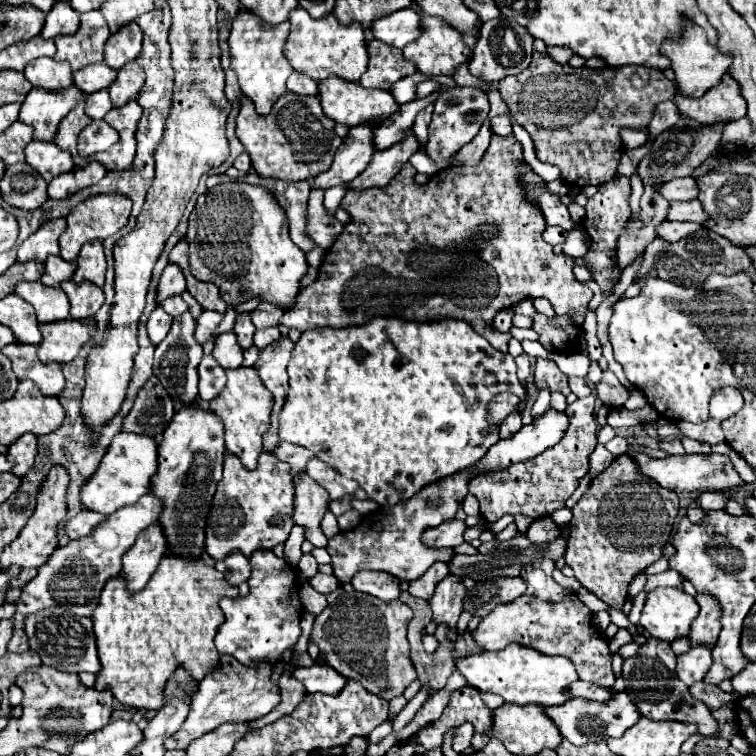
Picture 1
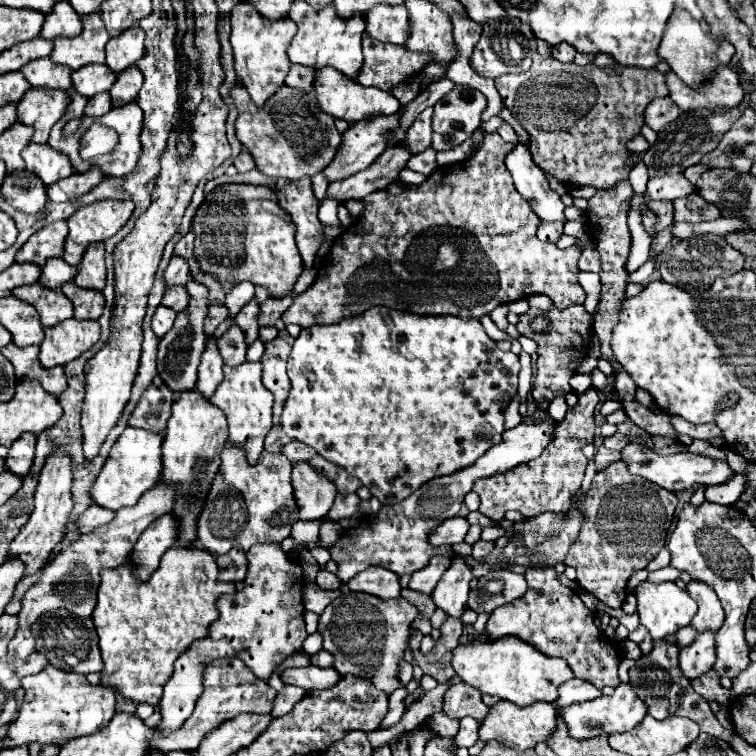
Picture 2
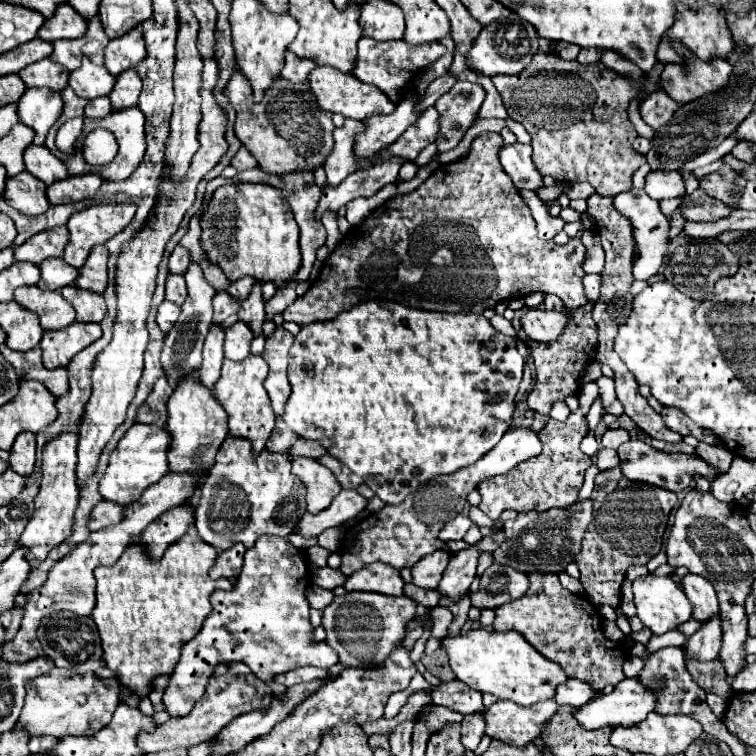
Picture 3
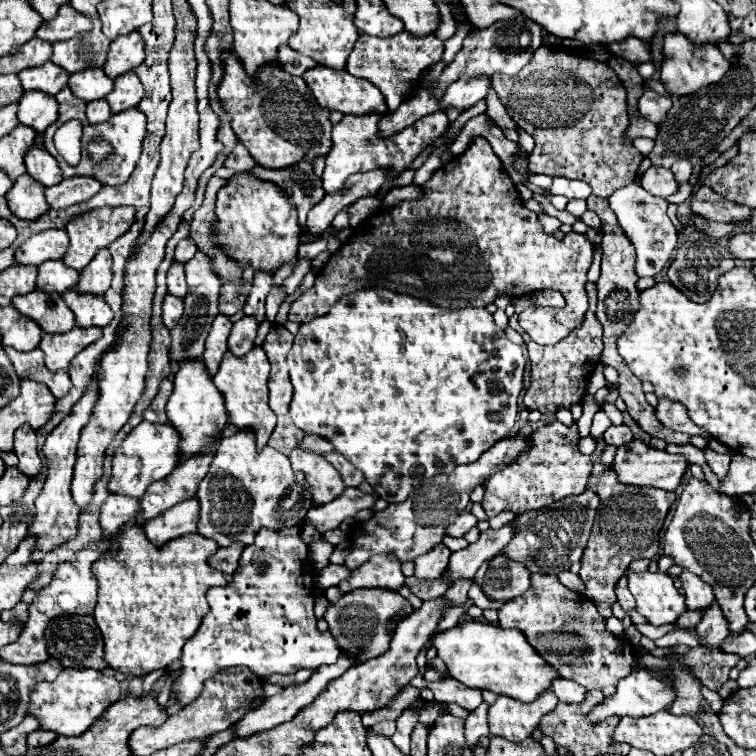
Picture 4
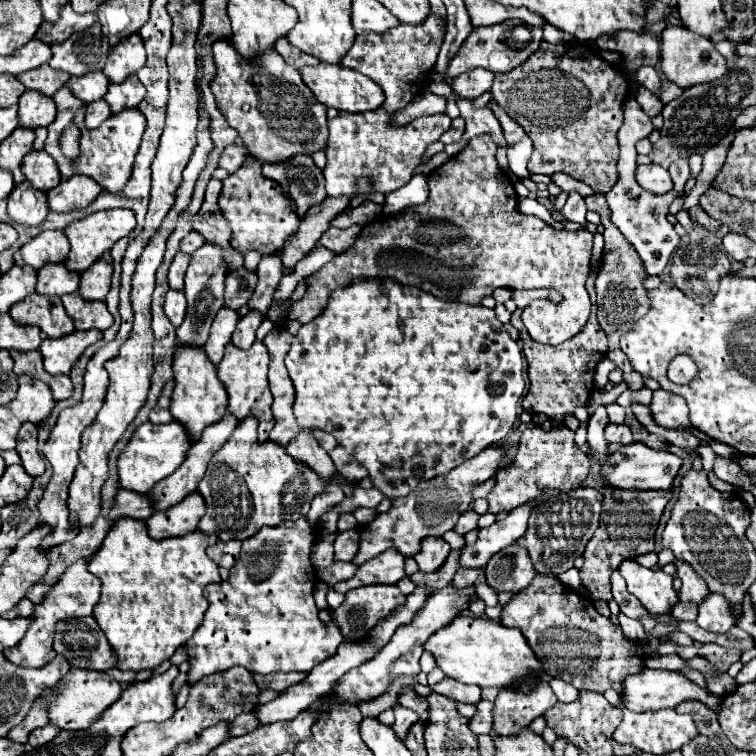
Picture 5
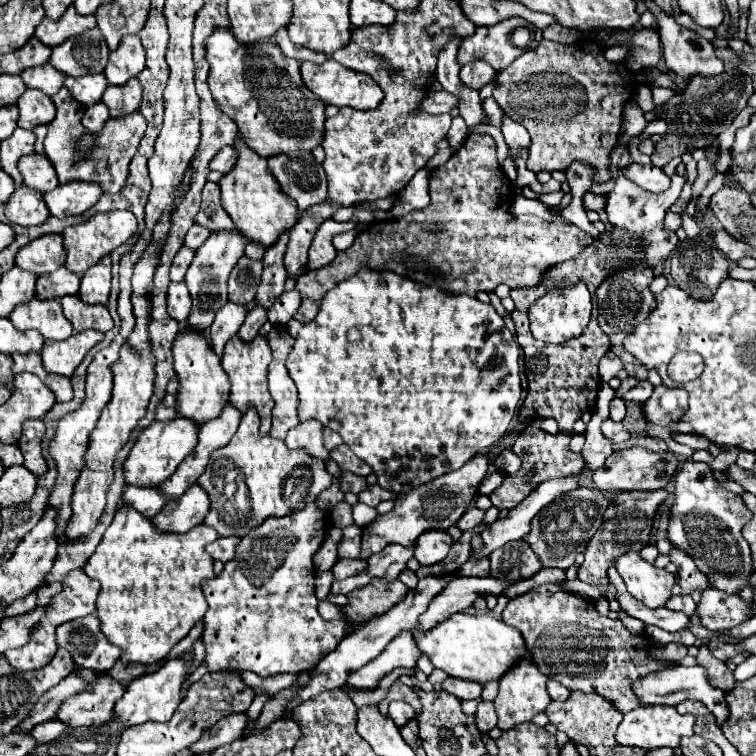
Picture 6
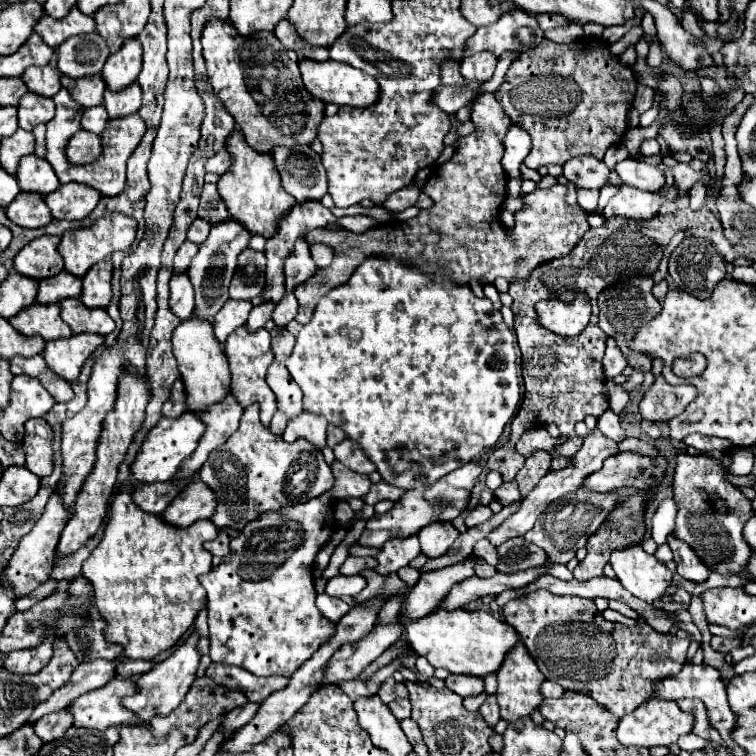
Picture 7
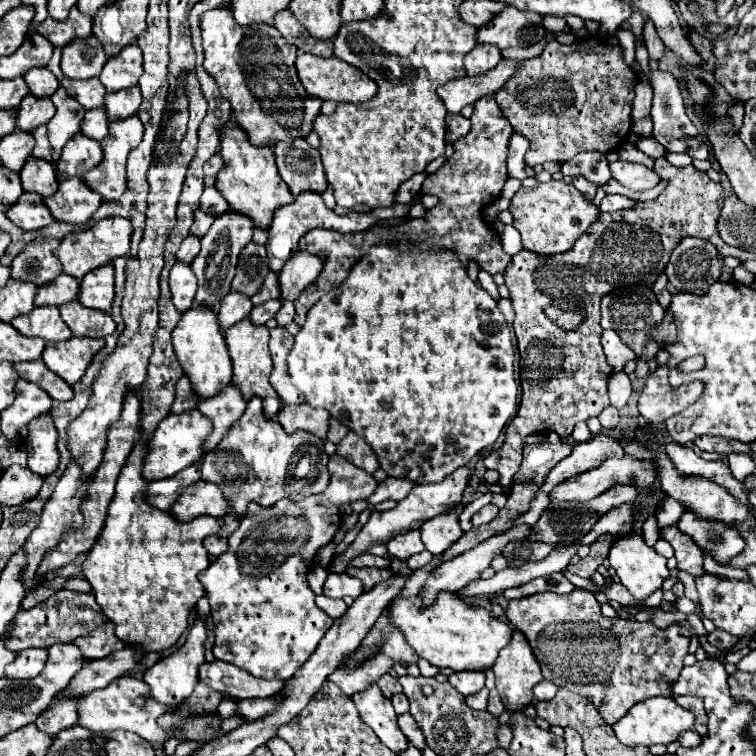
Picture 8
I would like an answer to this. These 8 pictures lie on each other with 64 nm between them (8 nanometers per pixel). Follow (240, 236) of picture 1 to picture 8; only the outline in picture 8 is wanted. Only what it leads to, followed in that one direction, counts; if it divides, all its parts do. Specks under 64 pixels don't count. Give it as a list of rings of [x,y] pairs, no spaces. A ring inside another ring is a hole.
[[[228,122],[226,128],[220,134],[220,154],[224,156],[224,170],[216,176],[216,188],[230,204],[230,210],[236,210],[236,214],[252,218],[256,228],[268,230],[272,224],[274,210],[286,204],[292,204],[294,196],[288,192],[288,186],[284,180],[280,180],[280,174],[276,170],[274,152],[272,148],[256,148],[248,142],[248,136],[240,126],[234,122]]]

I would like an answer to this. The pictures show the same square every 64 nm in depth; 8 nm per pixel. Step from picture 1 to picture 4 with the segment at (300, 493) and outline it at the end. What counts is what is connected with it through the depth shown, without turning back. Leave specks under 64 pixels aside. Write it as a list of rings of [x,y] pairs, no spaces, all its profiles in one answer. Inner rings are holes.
[[[296,446],[290,454],[290,462],[292,462],[294,472],[304,474],[304,478],[310,486],[314,506],[328,504],[330,500],[334,500],[336,496],[340,496],[344,492],[346,486],[344,486],[340,474],[336,472],[336,468],[332,468],[332,464],[328,464],[324,460],[324,456],[304,452],[304,450],[300,450],[300,446]]]

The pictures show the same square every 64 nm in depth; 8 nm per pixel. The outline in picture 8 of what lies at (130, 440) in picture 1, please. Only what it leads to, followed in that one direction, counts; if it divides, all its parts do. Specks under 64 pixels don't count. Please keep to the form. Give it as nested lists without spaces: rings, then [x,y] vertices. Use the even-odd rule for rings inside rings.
[[[196,408],[190,412],[182,412],[182,414],[168,414],[158,424],[152,438],[148,440],[148,454],[146,454],[144,466],[142,466],[144,480],[148,480],[148,482],[164,480],[188,466],[192,466],[196,460],[200,460],[202,442],[206,440],[206,436],[210,432],[212,432],[212,422],[206,416],[202,416]]]

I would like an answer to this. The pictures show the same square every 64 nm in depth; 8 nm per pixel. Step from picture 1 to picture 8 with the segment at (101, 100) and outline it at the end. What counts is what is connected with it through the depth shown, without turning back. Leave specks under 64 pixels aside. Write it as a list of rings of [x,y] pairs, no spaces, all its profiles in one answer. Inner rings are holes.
[[[94,108],[94,110],[86,110],[84,120],[82,120],[82,134],[92,136],[94,140],[102,142],[104,136],[108,134],[108,118],[106,118],[106,110],[104,108]]]

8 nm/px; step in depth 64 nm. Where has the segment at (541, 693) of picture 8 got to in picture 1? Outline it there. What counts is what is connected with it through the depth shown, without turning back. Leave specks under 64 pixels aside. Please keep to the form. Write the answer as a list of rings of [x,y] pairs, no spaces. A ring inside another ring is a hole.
[[[576,680],[572,686],[570,686],[570,696],[572,698],[590,698],[590,700],[610,700],[612,698],[612,692],[610,688],[606,686],[598,686],[598,684],[592,684],[592,682],[584,682],[584,680]]]

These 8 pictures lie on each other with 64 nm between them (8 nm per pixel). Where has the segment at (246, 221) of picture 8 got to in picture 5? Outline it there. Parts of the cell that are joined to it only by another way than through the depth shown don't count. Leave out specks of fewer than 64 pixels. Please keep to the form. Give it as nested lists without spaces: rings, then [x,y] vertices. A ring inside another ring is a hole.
[[[204,244],[190,256],[190,266],[186,270],[186,288],[184,288],[188,308],[184,322],[176,328],[178,346],[202,348],[206,344],[212,320],[224,304],[224,280],[226,280],[226,264],[222,262],[222,250],[218,246]]]

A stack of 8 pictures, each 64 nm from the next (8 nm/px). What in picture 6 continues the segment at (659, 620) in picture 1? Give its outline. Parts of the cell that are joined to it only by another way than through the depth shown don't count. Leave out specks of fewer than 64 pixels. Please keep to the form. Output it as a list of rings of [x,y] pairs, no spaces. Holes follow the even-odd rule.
[[[628,552],[616,558],[616,570],[624,578],[628,592],[648,608],[666,606],[672,598],[674,574],[644,562],[638,552]]]

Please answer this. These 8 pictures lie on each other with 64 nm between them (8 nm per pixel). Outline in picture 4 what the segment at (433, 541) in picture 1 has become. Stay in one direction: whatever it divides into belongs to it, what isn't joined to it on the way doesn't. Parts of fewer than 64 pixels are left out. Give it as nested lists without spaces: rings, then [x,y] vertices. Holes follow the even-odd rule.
[[[466,512],[466,514],[462,514],[460,518],[456,518],[454,522],[452,522],[452,526],[448,526],[446,528],[446,534],[448,536],[454,536],[454,538],[460,538],[460,536],[464,536],[472,526],[476,526],[476,518],[470,514],[470,512]]]

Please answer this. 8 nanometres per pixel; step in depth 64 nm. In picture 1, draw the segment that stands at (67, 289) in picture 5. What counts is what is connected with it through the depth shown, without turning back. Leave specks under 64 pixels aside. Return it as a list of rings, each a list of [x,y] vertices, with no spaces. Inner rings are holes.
[[[48,256],[44,264],[46,264],[46,270],[40,282],[46,286],[60,286],[64,280],[70,280],[76,270],[76,262],[66,262],[60,256]]]

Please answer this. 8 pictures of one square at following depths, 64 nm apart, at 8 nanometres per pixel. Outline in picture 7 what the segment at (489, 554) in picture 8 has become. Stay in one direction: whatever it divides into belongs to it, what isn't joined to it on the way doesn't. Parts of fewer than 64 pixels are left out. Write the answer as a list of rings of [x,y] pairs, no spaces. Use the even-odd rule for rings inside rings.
[[[472,558],[442,570],[426,572],[420,576],[420,582],[406,594],[406,600],[400,610],[410,620],[420,618],[424,614],[428,616],[428,612],[432,612],[432,608],[436,608],[436,604],[440,602],[440,596],[446,596],[454,584],[466,580],[472,574],[474,574]]]

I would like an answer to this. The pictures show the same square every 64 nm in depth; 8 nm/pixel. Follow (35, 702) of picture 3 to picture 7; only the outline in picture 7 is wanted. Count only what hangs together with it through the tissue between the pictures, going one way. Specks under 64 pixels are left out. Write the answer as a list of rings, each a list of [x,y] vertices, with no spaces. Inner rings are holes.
[[[112,678],[108,684],[104,684],[104,688],[72,700],[68,712],[74,716],[76,728],[106,730],[108,726],[120,726],[134,716],[120,702],[124,696],[130,696],[134,692],[136,684],[132,680]]]

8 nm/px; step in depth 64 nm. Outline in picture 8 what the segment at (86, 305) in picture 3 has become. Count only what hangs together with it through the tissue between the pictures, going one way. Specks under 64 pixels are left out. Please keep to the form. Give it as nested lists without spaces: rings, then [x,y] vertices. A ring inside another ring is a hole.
[[[78,300],[60,306],[62,320],[72,330],[74,336],[90,336],[104,338],[116,330],[116,322],[106,312],[92,312],[84,308]]]

